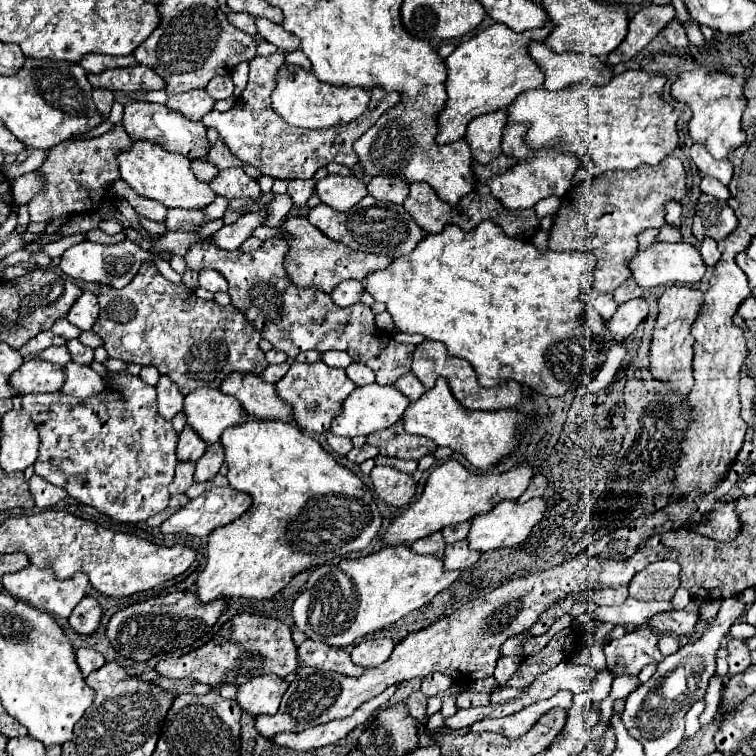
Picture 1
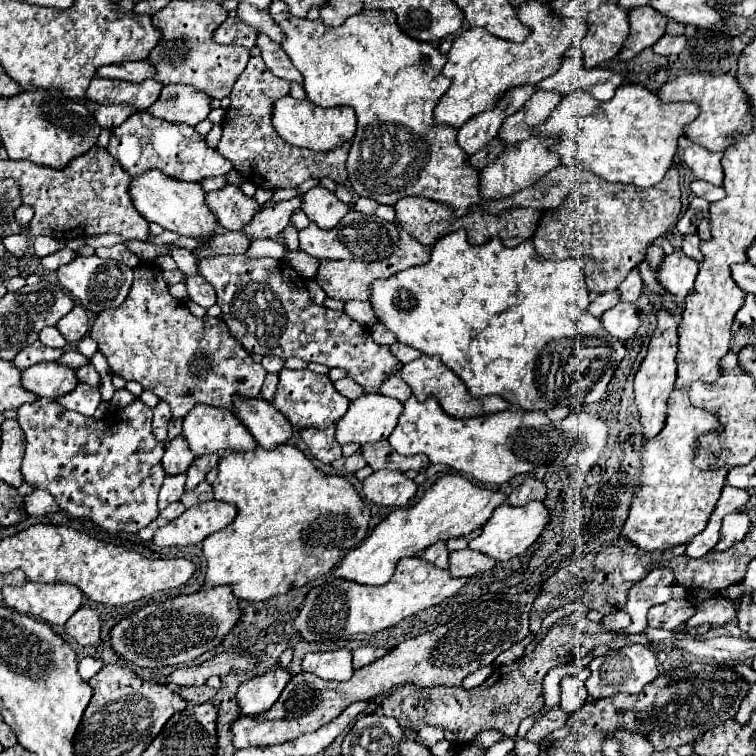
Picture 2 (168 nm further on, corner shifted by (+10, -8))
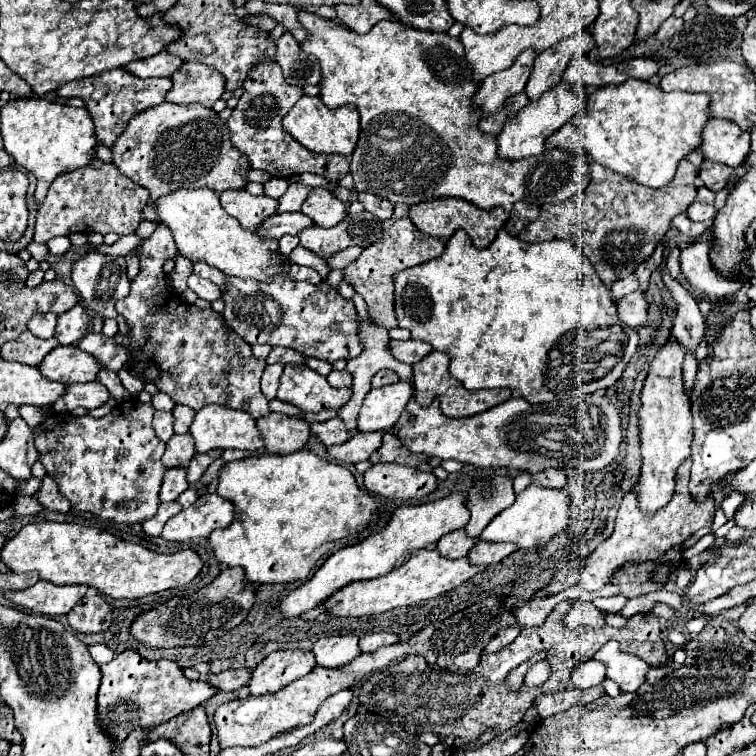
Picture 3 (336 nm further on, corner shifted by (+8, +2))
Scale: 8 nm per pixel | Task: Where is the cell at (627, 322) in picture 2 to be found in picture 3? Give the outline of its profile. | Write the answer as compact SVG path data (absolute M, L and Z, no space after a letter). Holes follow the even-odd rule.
M636 290L628 296L624 296L622 300L616 302L618 306L618 316L624 324L632 326L632 328L640 328L646 322L648 316L648 302L642 290Z

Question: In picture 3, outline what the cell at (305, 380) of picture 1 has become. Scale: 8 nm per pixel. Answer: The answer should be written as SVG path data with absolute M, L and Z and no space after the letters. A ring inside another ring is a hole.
M284 366L278 388L278 398L282 402L294 404L304 412L322 412L330 408L342 408L350 396L350 388L332 388L324 376L308 366Z

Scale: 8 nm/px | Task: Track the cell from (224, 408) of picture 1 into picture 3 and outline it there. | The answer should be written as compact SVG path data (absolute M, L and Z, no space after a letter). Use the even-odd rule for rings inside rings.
M208 404L202 410L196 412L190 434L194 438L196 450L198 452L210 452L214 448L240 448L240 450L258 450L264 446L260 432L256 428L256 422L252 420L252 416L248 416L248 412L242 410L232 410L226 406L216 406L216 404Z

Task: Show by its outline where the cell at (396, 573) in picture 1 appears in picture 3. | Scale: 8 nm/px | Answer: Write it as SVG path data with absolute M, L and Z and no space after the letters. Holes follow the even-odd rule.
M422 548L412 552L410 560L392 570L386 576L372 578L372 580L362 580L362 582L352 582L338 590L334 596L330 596L322 606L330 616L370 616L370 614L382 614L386 610L398 608L398 606L412 606L424 600L430 600L434 596L446 594L448 590L460 586L474 574L486 570L484 566L474 566L470 564L468 558L458 558L458 560L448 560L440 556L436 548Z

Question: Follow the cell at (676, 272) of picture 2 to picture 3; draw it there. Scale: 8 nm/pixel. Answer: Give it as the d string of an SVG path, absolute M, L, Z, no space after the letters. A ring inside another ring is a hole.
M694 242L682 250L682 272L696 292L706 292L710 298L716 300L740 290L752 280L746 274L746 260L740 262L740 272L738 276L734 276L734 280L716 272L710 260L710 250L712 246L704 242Z

